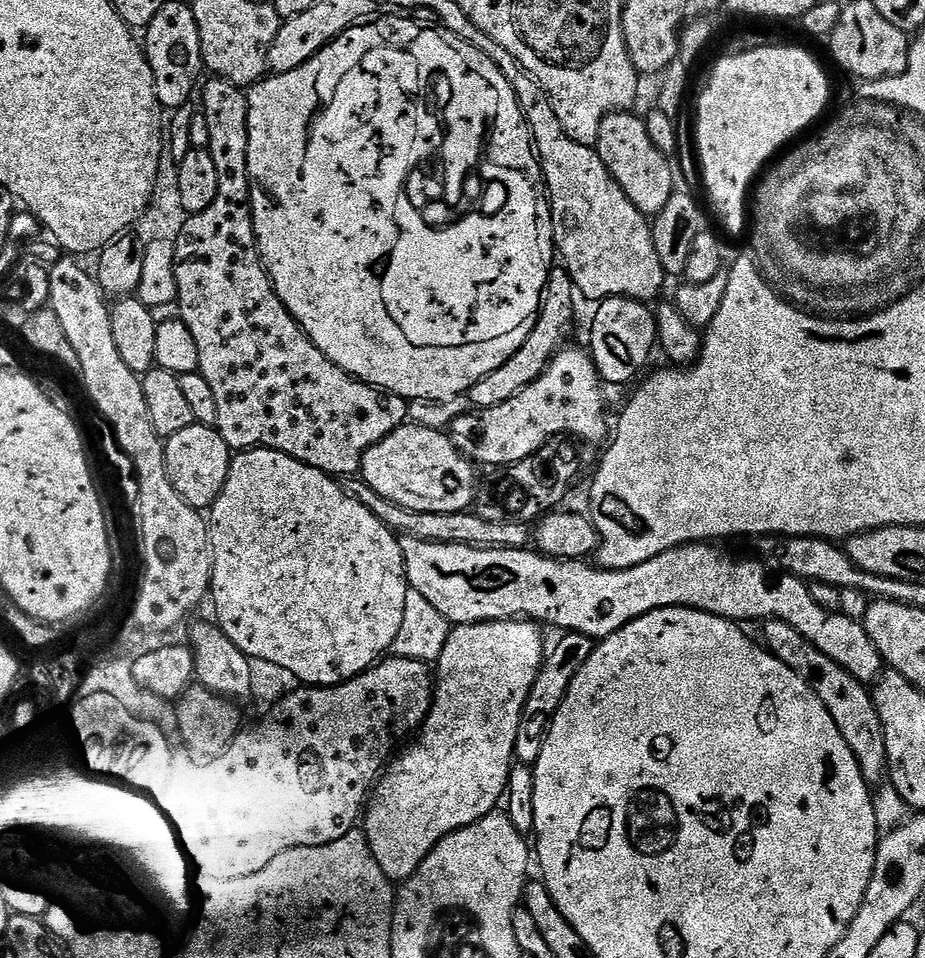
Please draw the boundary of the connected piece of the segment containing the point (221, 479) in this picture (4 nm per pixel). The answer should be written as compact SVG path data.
M197 423L186 426L186 430L164 440L164 453L170 486L178 490L178 494L191 508L211 509L212 504L222 494L222 486L226 486L234 455L215 427L211 424Z

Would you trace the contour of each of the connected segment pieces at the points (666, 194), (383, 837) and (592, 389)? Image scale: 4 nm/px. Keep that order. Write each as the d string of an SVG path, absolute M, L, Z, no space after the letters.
M628 110L610 113L602 122L602 130L598 130L594 147L606 170L610 170L614 182L618 182L622 194L626 194L626 198L634 202L634 206L642 215L655 218L674 195L673 165L664 157L662 150L658 150L654 142L650 142L650 134L646 130L644 120L631 116L632 114Z
M528 618L518 620L491 620L485 624L457 624L453 627L452 633L446 638L446 646L442 646L442 654L434 664L434 691L432 693L432 708L424 723L418 729L415 737L416 745L409 752L401 751L387 765L386 771L376 782L376 787L371 793L366 804L366 811L362 816L362 830L370 842L370 850L374 854L374 862L382 866L382 874L386 874L393 882L409 880L418 870L418 866L454 830L470 826L478 822L486 814L497 811L499 802L508 791L508 775L514 763L516 754L516 743L518 742L518 722L522 710L526 706L526 698L530 694L530 686L534 686L534 678L538 678L538 670L544 665L546 655L546 644L544 648L544 636L540 633L541 625Z
M565 346L556 353L556 357L549 362L548 369L543 372L539 378L534 382L530 382L523 388L518 394L514 394L514 398L510 398L510 402L502 402L502 406L490 406L489 408L481 408L479 410L469 410L462 418L458 418L452 423L450 429L450 435L454 446L463 456L467 456L469 460L475 462L477 465L483 466L483 464L504 464L511 466L516 463L518 458L525 456L533 456L536 453L537 448L541 448L543 444L555 441L555 436L577 436L580 440L604 440L607 441L610 436L610 420L604 417L604 391L606 391L605 385L600 379L600 373L596 371L596 363L593 362L591 355L587 351L584 352L580 348L571 348L571 346Z

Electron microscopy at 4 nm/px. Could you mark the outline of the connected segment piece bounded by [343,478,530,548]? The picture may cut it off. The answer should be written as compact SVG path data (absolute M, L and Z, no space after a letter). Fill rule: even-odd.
M348 478L343 481L346 494L350 494L350 498L354 498L358 502L362 502L362 506L366 506L366 510L370 510L370 514L378 517L387 528L392 529L397 534L413 536L419 540L426 542L442 542L443 544L473 544L476 548L522 548L529 543L530 532L528 532L523 523L516 524L499 524L501 521L496 518L485 518L480 516L472 516L471 511L455 512L454 514L430 514L429 512L408 512L402 506L398 506L394 502L390 502L386 498L382 498L363 478Z

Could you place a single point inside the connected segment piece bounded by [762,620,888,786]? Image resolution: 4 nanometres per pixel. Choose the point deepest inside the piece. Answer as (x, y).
(850, 703)

